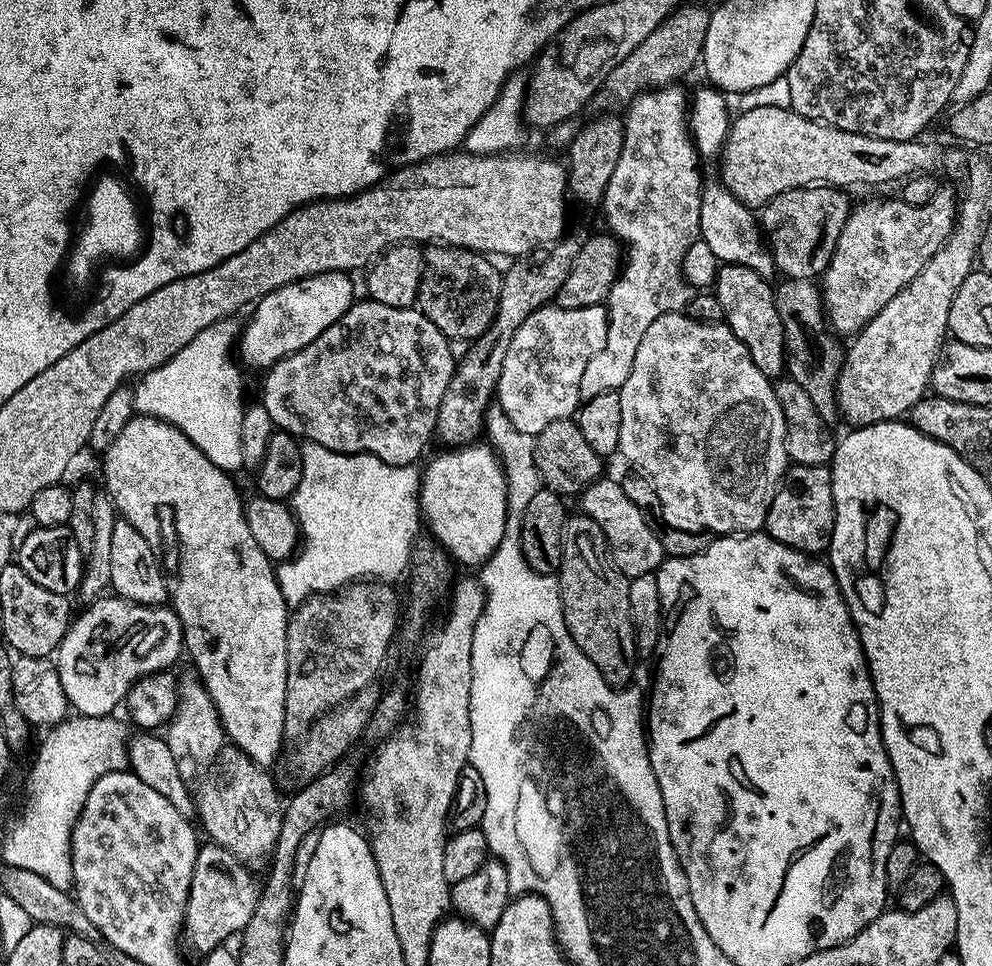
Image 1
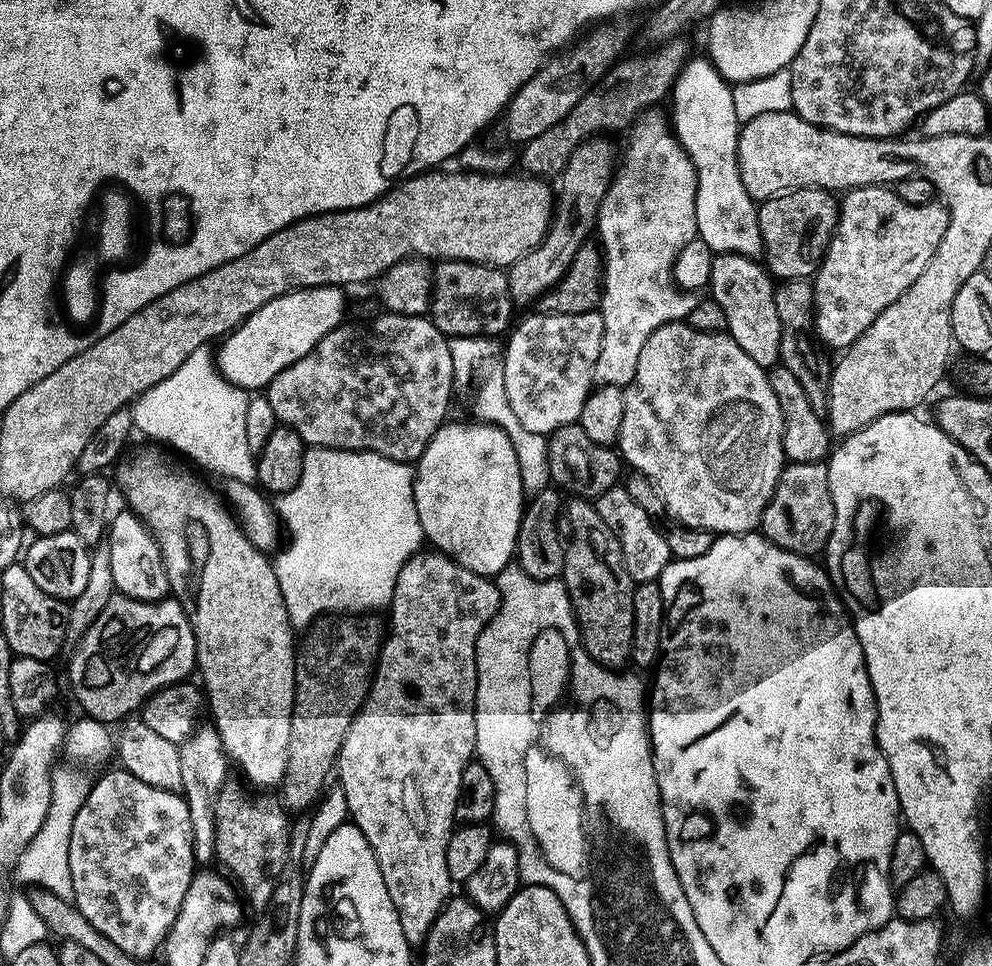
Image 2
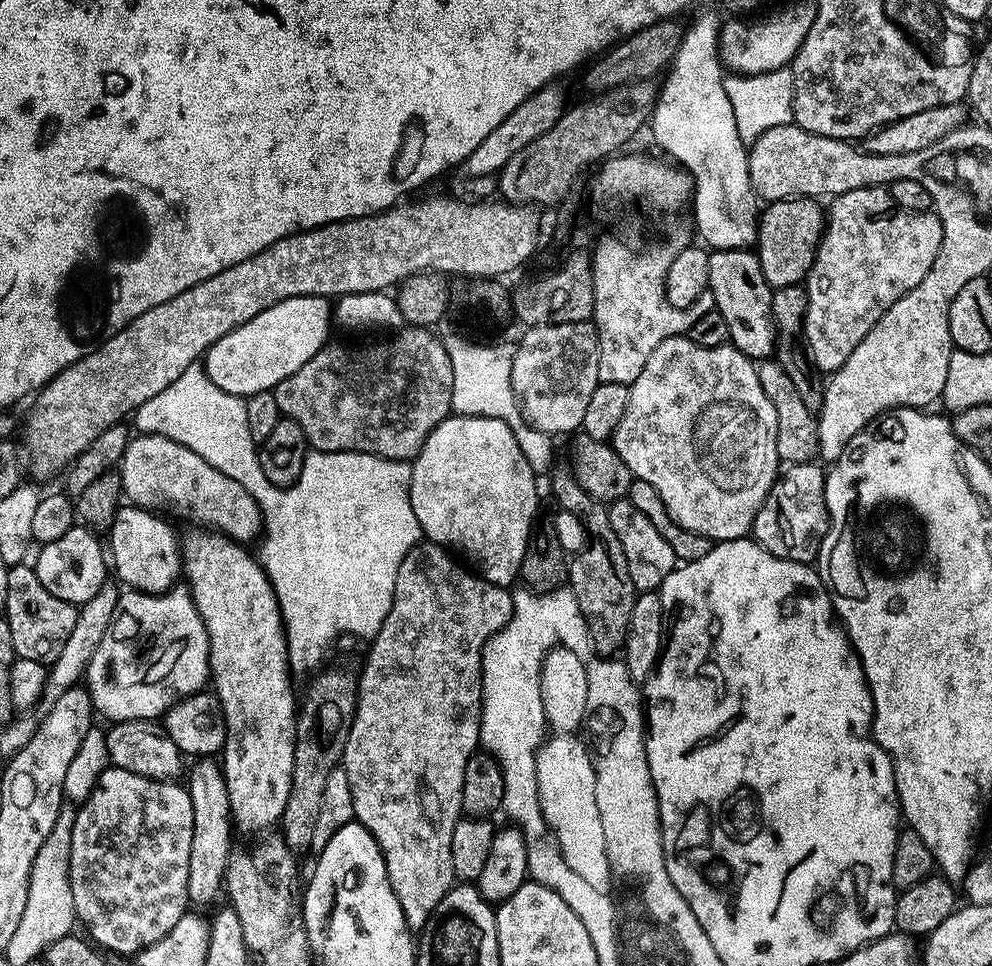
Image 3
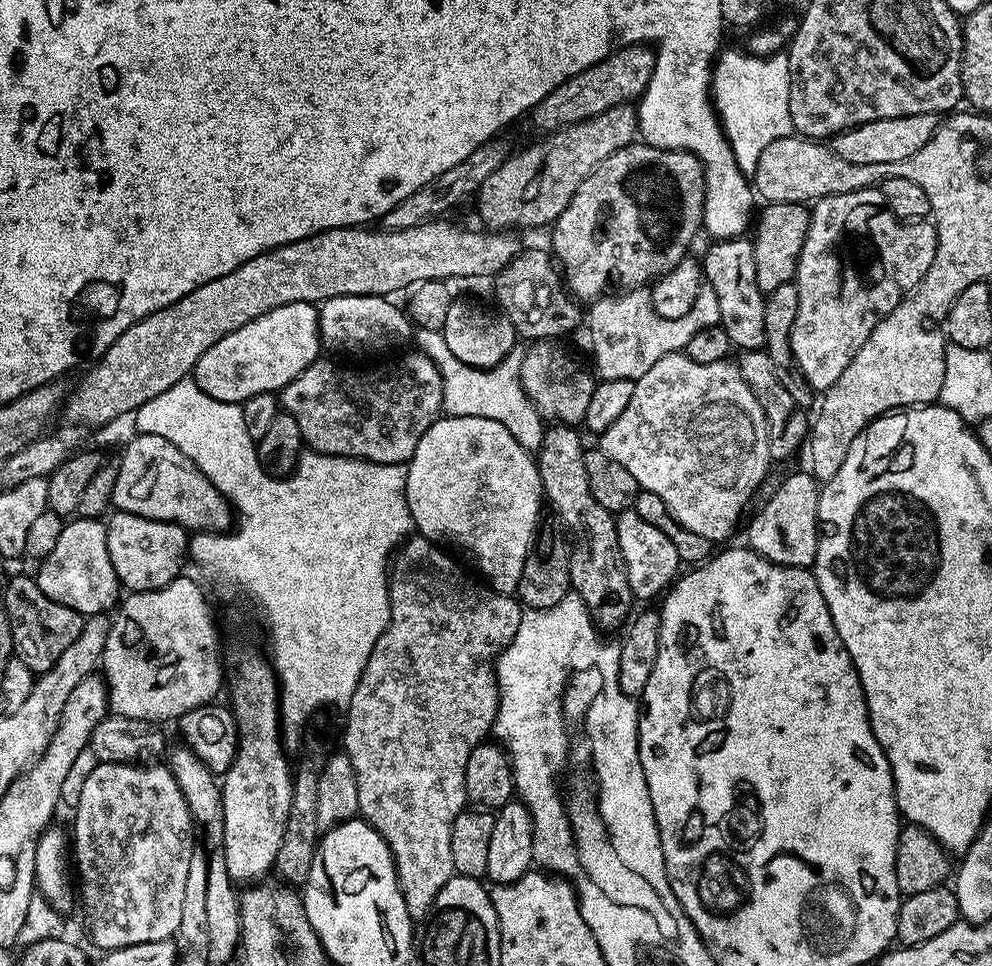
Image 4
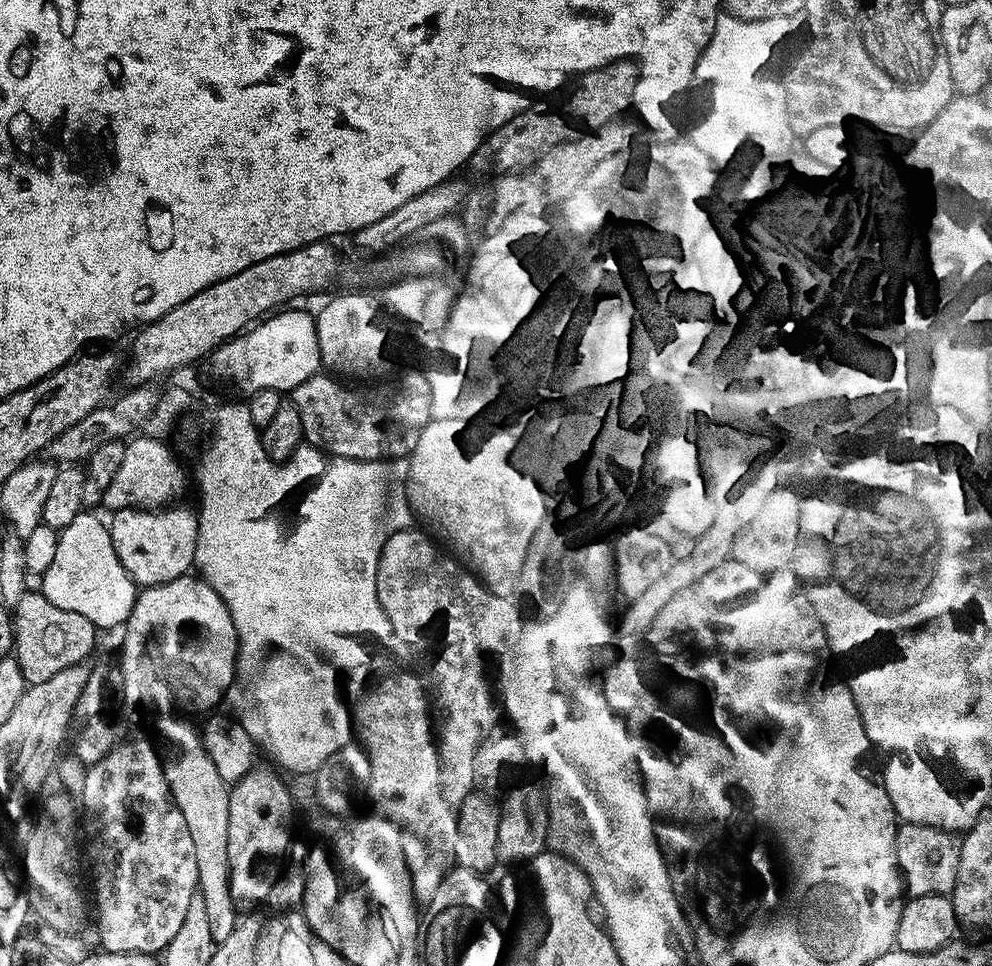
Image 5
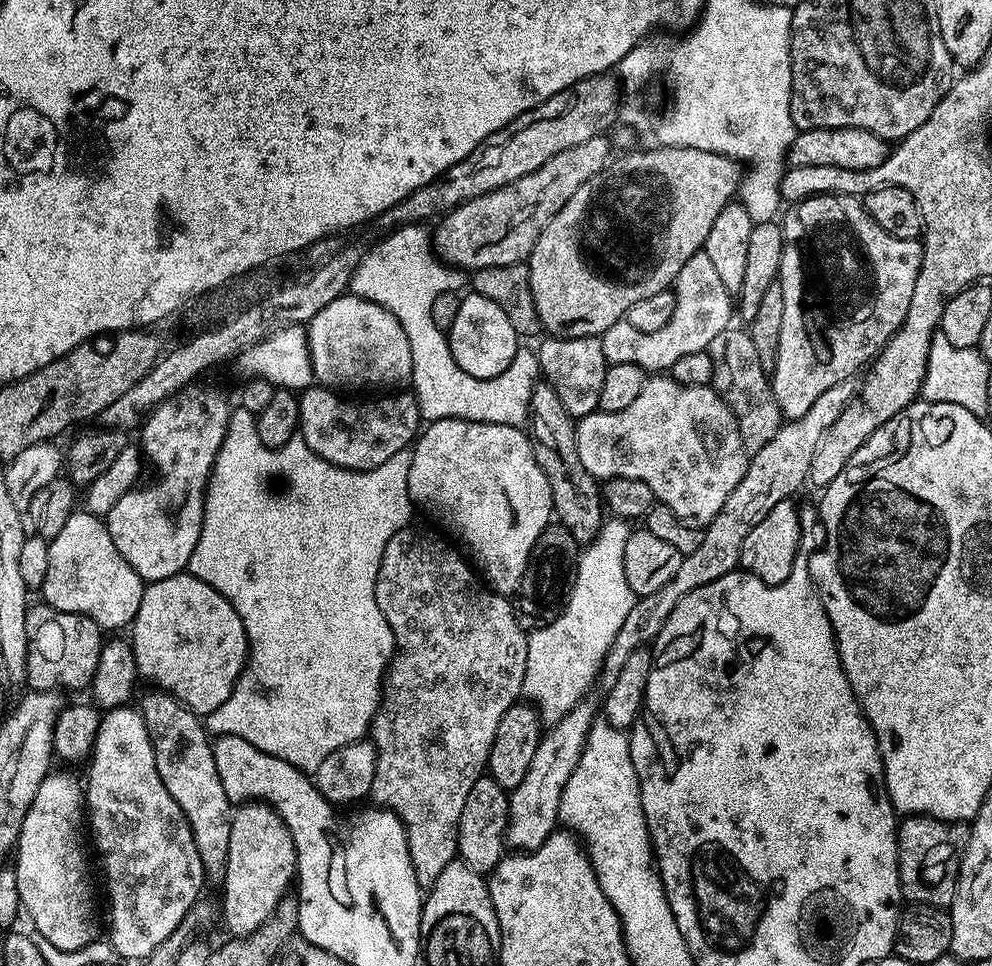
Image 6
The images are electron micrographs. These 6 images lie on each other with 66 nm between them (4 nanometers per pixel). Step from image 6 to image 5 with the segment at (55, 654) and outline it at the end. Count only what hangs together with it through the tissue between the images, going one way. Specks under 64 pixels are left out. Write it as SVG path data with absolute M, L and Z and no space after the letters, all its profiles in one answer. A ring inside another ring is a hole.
M26 590L14 606L12 615L12 629L14 630L14 655L16 661L20 663L20 669L24 675L25 685L46 682L46 678L54 678L58 670L64 670L66 666L83 664L89 659L92 647L96 644L98 629L90 622L90 618L82 618L82 614L74 614L74 610L62 610L59 606L54 606L44 597L43 591Z

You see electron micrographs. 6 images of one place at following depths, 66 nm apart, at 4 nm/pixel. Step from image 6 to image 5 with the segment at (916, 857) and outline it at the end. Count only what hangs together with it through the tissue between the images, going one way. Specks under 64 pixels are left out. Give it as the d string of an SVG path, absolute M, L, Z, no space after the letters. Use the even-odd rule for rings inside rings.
M901 823L896 829L896 864L900 867L900 878L905 893L909 897L925 896L926 894L942 894L943 896L951 894L958 878L961 843L961 837L955 832L947 832L929 824Z

